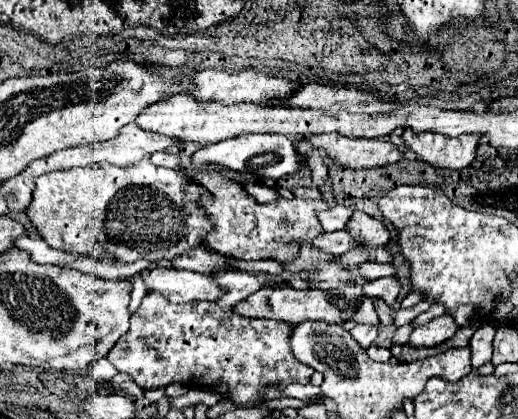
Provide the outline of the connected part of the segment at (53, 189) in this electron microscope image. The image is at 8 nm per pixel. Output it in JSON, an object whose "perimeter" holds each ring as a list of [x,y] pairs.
{"perimeter":[[[145,156],[141,162],[129,168],[117,168],[113,164],[93,164],[85,168],[69,168],[43,174],[35,180],[33,200],[25,210],[41,238],[57,248],[71,254],[81,256],[99,256],[109,252],[123,264],[133,264],[135,260],[171,260],[171,256],[179,256],[181,252],[199,246],[201,236],[209,232],[209,222],[205,220],[205,212],[197,204],[197,196],[201,196],[203,188],[193,180],[181,176],[175,170],[159,168]]]}

